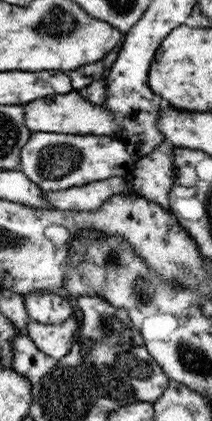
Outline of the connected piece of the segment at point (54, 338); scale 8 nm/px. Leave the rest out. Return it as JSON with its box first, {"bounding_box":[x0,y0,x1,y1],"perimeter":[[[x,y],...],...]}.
{"bounding_box":[26,316,77,360],"perimeter":[[[69,316],[61,324],[39,324],[30,322],[26,326],[27,337],[37,350],[46,354],[52,360],[60,360],[69,352],[77,330],[75,319]]]}

